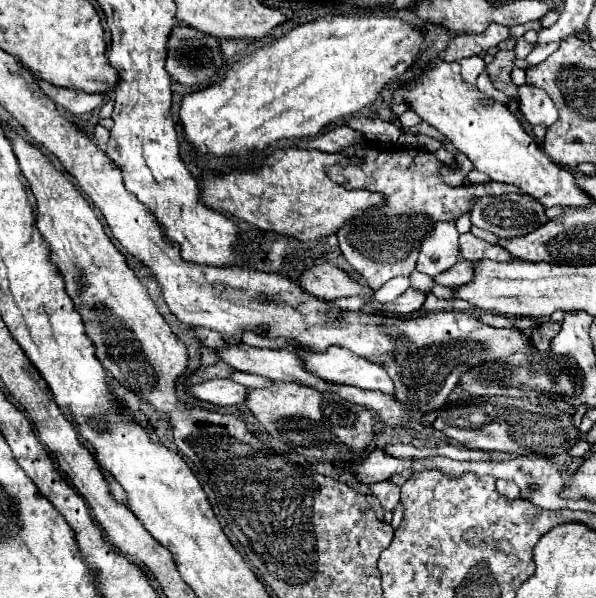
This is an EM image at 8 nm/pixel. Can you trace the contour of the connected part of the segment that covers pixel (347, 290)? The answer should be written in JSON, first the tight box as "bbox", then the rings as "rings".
{"bbox":[298,264,374,302],"rings":[[[330,264],[306,270],[298,280],[298,284],[302,284],[306,292],[312,292],[314,296],[322,296],[326,300],[338,300],[350,296],[360,296],[366,302],[374,300],[374,290],[368,288],[368,284],[356,282],[348,272]]]}

